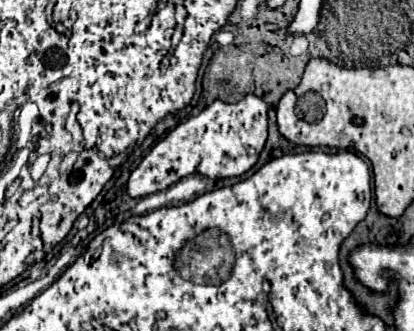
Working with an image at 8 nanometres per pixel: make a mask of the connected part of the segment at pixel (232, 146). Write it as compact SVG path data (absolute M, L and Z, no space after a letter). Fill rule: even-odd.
M248 94L236 104L216 100L198 116L178 124L162 142L158 142L148 156L130 174L126 192L130 198L142 198L154 192L162 192L174 182L190 174L202 174L212 180L238 178L246 174L264 148L268 132L268 106L254 94Z

